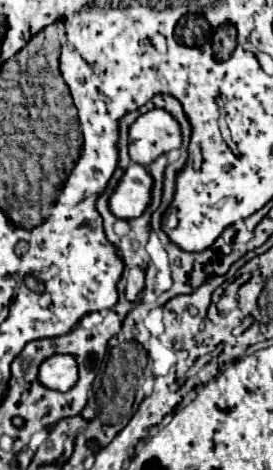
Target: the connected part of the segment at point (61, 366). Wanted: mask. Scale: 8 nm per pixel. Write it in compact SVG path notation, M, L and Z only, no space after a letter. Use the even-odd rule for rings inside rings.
M52 355L40 365L38 377L40 383L50 389L68 391L78 381L78 363L72 355Z

